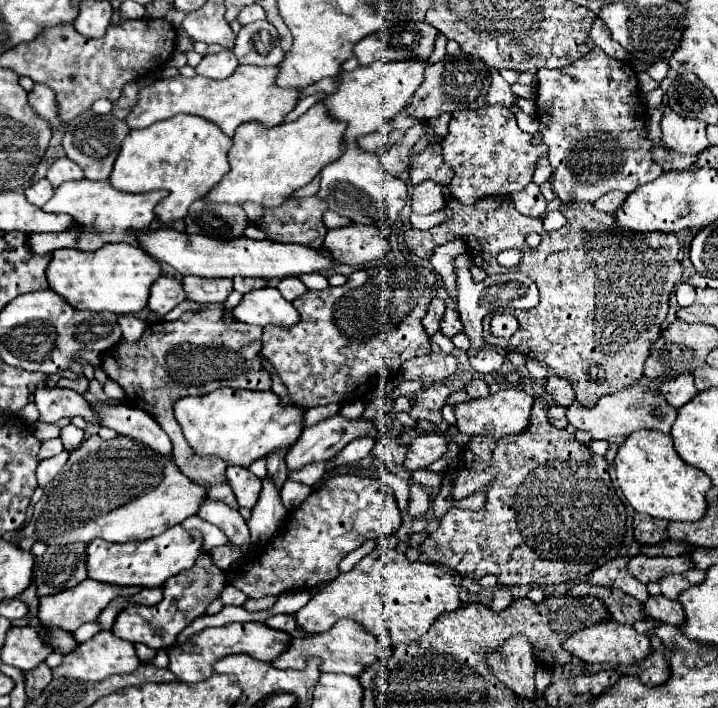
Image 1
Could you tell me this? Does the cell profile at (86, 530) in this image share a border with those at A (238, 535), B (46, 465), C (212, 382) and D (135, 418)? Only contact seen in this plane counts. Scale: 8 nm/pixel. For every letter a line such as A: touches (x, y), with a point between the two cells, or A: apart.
A: touches (199, 504)
B: touches (59, 472)
C: touches (188, 477)
D: touches (129, 437)

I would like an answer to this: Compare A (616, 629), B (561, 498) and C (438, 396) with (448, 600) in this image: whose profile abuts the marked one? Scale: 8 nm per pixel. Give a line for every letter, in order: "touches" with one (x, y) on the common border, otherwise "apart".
A: apart
B: touches (438, 564)
C: apart

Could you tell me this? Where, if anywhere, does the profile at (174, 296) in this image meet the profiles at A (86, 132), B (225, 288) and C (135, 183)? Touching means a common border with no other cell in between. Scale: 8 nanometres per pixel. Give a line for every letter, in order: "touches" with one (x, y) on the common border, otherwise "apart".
A: apart
B: touches (184, 290)
C: apart

